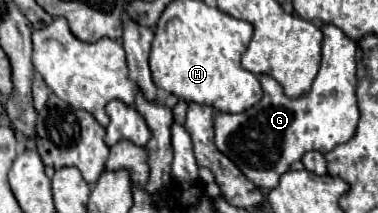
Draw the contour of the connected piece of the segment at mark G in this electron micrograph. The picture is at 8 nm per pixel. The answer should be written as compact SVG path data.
M323 24L323 62L307 94L289 98L281 84L267 74L261 74L263 98L241 114L217 112L215 146L223 152L257 188L271 190L295 160L309 150L327 154L337 144L347 142L357 128L359 110L355 98L355 42L337 26Z

